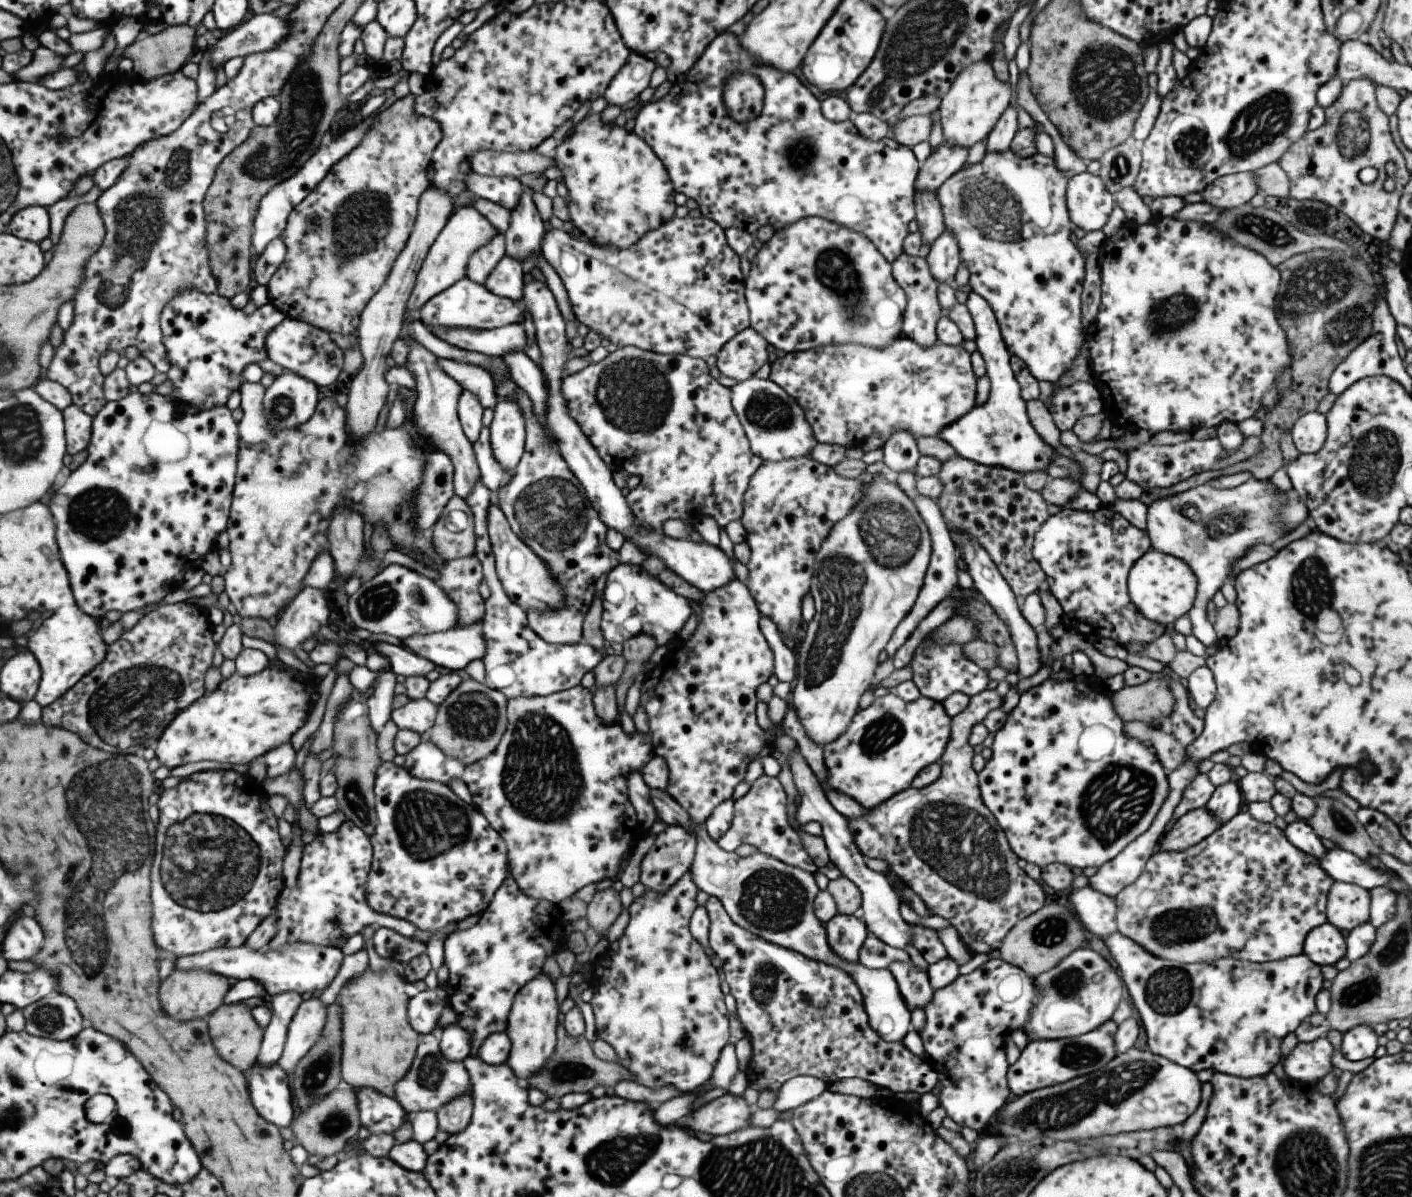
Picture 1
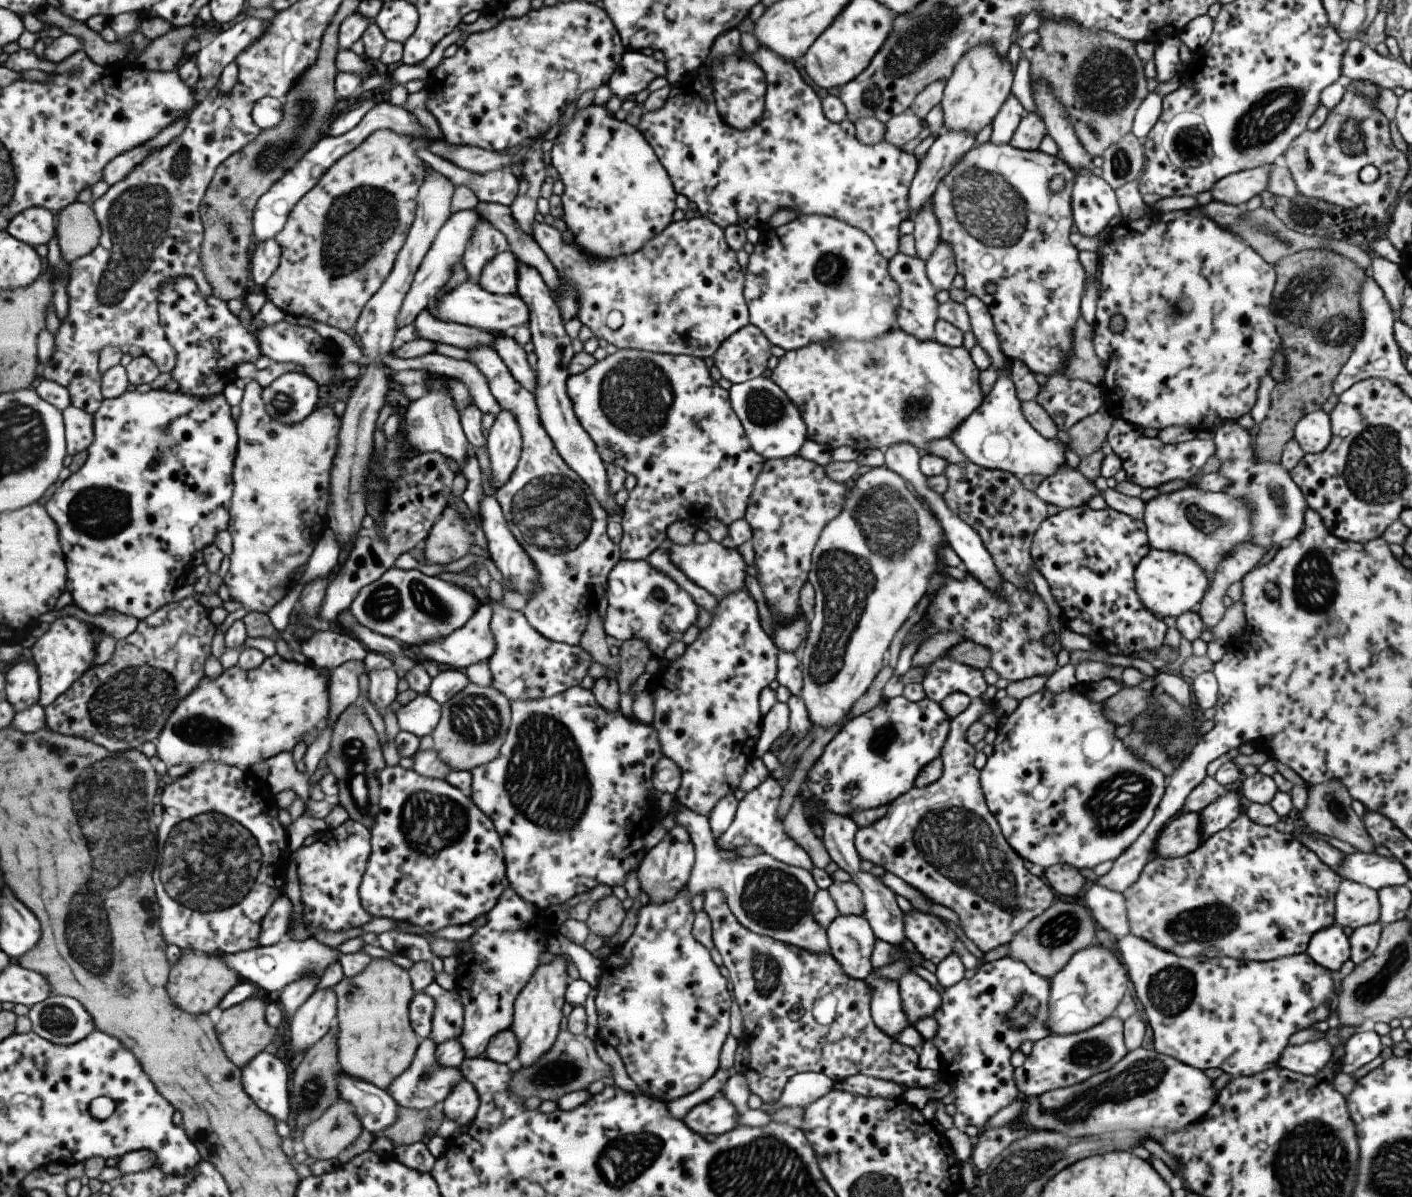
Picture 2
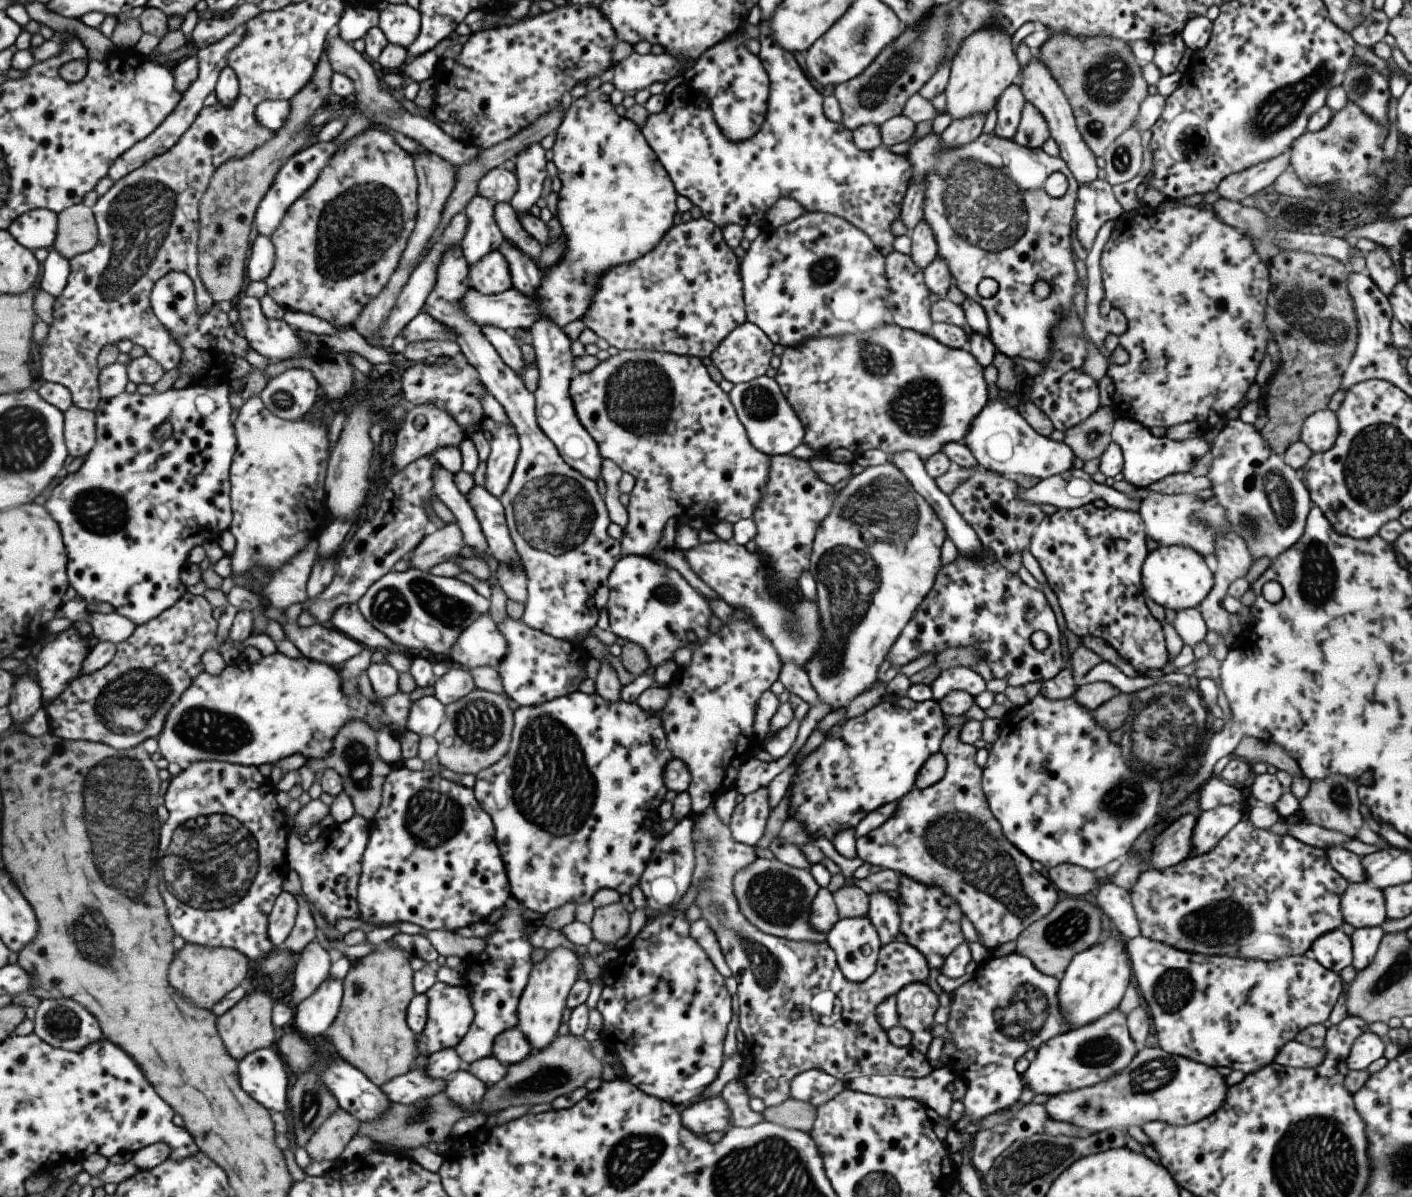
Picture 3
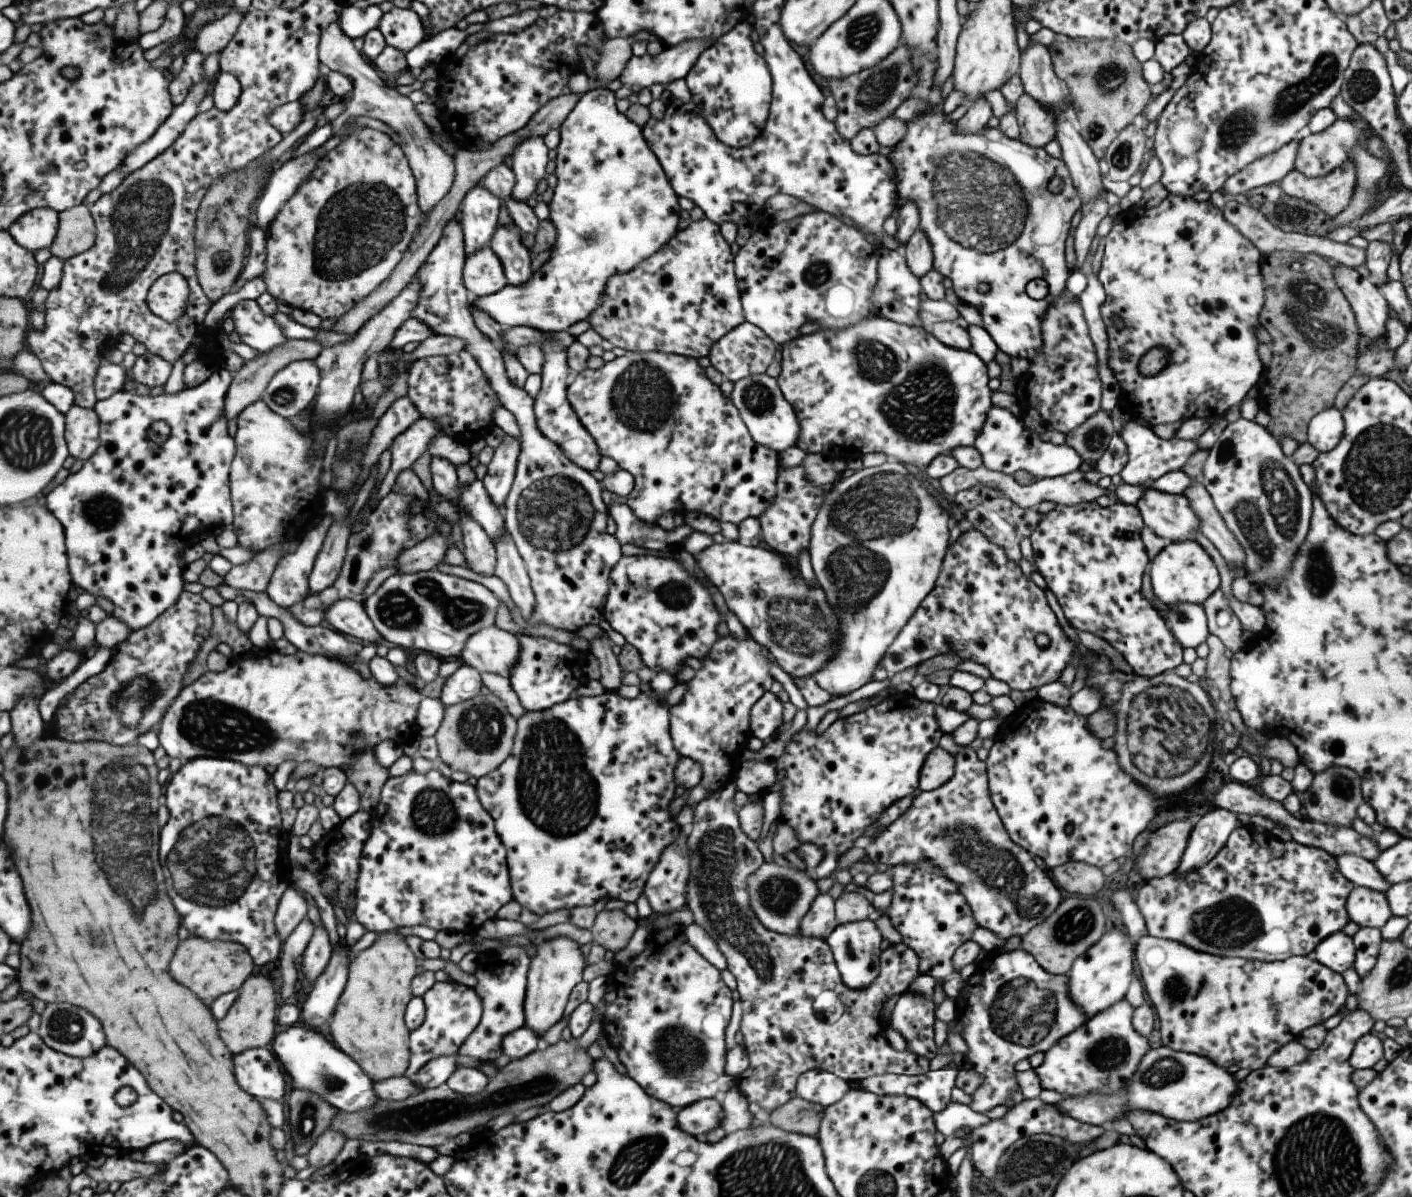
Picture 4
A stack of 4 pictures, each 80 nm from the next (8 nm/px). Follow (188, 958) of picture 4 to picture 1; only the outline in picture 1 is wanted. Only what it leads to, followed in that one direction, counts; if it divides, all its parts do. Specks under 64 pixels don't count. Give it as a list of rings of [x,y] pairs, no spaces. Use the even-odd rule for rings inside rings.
[[[174,970],[161,985],[161,1002],[165,1002],[165,1010],[173,1014],[173,1018],[195,1020],[208,1018],[224,1005],[225,997],[232,989],[233,980],[212,970]]]

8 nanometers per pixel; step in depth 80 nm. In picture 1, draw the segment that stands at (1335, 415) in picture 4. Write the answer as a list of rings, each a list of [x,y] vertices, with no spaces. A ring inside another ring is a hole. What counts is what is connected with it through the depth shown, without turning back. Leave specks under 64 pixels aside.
[[[1320,412],[1302,414],[1288,432],[1298,454],[1317,452],[1326,439],[1326,418]]]

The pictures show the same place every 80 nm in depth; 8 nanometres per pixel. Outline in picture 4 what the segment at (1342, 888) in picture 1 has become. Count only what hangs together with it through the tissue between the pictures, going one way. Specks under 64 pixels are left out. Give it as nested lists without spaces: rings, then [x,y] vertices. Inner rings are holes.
[[[1354,886],[1345,899],[1348,920],[1359,927],[1379,929],[1392,916],[1383,893]]]

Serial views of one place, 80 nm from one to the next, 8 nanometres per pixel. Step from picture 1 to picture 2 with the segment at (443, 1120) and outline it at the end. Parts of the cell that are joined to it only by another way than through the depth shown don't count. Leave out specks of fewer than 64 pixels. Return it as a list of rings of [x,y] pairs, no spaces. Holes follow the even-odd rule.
[[[465,1078],[439,1103],[445,1120],[454,1120],[461,1126],[472,1122],[479,1106],[476,1088]]]

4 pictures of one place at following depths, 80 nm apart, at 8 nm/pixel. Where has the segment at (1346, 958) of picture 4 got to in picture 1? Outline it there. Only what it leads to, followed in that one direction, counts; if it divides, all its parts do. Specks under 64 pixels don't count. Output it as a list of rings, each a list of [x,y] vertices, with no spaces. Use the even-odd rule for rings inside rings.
[[[1328,922],[1310,930],[1304,938],[1302,952],[1319,966],[1333,966],[1344,957],[1346,944],[1340,930]]]

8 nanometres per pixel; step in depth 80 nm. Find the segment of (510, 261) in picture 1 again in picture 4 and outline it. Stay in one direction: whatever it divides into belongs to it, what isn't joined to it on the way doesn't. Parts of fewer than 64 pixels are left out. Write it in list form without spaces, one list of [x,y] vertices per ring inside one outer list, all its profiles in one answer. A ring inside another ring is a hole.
[[[485,245],[465,255],[462,283],[470,297],[482,297],[501,290],[508,282],[498,256]]]

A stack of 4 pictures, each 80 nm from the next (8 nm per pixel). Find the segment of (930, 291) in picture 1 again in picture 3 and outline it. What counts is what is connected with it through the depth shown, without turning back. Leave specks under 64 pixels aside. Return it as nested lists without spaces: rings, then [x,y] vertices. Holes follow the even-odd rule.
[[[893,250],[884,256],[883,268],[888,286],[888,296],[884,302],[888,321],[905,330],[914,330],[924,335],[929,334],[930,326],[933,323],[928,311],[931,303],[927,296],[930,292],[924,285],[922,270],[914,265],[909,255]]]

